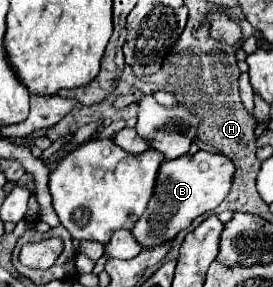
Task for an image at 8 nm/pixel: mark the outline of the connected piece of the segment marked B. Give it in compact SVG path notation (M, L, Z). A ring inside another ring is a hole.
M198 150L192 156L184 154L180 158L166 160L158 168L154 196L150 198L146 212L136 220L132 236L142 246L142 250L150 250L174 240L178 232L186 230L204 212L212 212L226 198L232 176L234 164L230 164L230 160L218 152Z

